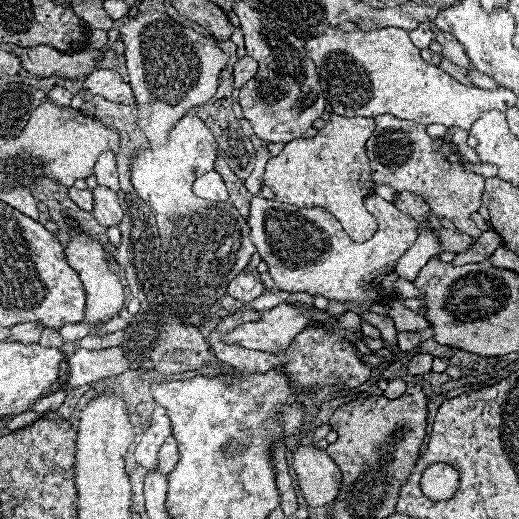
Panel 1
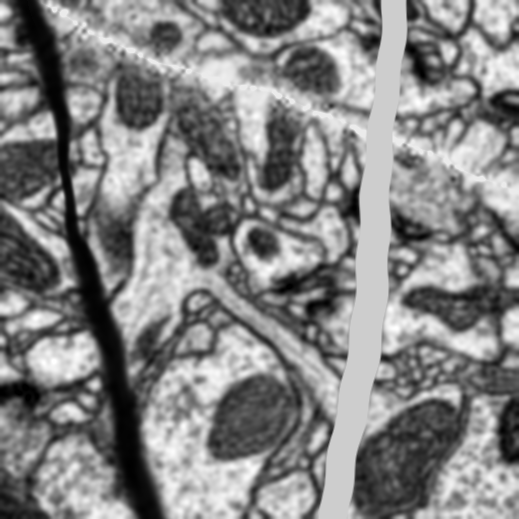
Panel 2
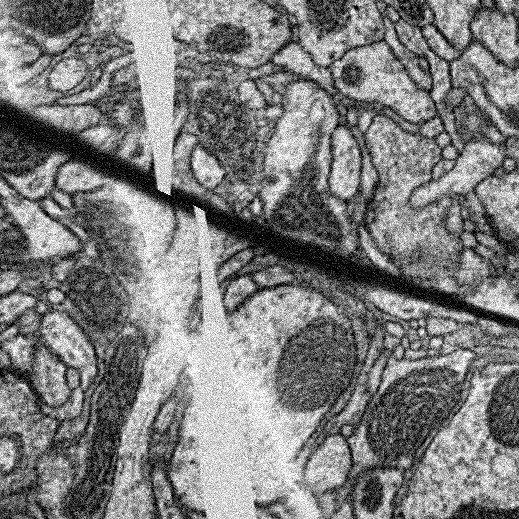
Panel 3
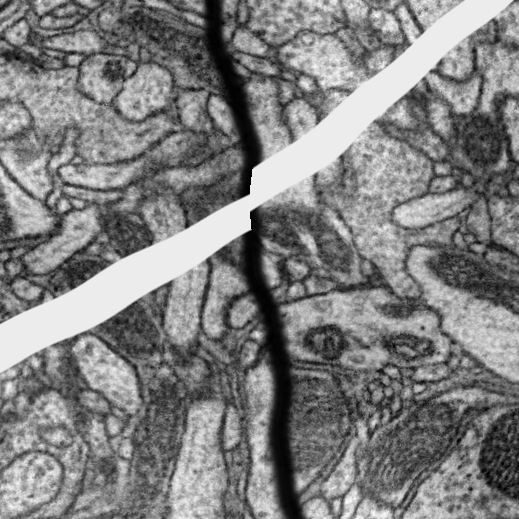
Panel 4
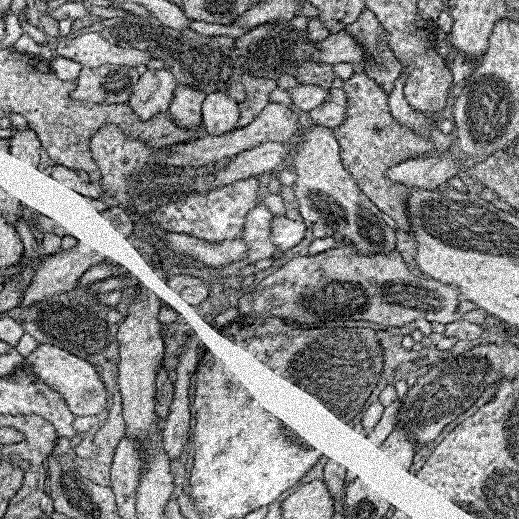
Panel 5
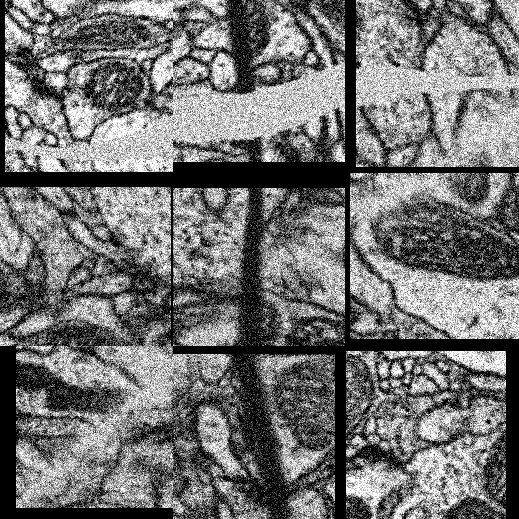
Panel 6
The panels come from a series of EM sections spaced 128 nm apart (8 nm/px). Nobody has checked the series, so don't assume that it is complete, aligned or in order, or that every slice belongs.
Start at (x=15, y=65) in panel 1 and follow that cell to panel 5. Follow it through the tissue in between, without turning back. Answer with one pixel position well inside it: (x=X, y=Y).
(x=90, y=49)

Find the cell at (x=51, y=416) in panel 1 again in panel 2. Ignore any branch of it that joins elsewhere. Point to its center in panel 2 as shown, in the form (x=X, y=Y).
(x=74, y=488)

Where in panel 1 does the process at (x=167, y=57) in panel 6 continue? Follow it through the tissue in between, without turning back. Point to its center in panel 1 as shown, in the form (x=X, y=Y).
(x=106, y=167)

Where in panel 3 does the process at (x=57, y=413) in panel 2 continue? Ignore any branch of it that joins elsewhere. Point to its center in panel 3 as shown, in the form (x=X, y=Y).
(x=70, y=410)

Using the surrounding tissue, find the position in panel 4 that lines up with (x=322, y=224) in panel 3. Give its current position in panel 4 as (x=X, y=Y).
(x=310, y=225)

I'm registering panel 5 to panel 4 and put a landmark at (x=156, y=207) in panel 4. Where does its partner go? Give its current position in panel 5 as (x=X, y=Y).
(x=143, y=223)

